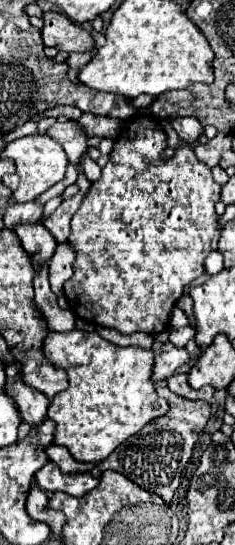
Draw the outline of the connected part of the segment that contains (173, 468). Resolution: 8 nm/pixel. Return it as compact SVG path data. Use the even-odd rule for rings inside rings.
M158 386L156 390L160 396L164 396L170 402L168 414L160 416L158 420L152 420L138 434L122 442L108 456L108 460L102 460L94 466L92 474L100 476L104 470L116 470L128 480L132 480L134 484L138 484L140 488L146 488L148 492L162 496L162 500L170 504L174 490L178 488L180 478L184 474L184 466L192 456L192 448L198 442L198 436L210 418L210 404L202 400L188 400L188 398L176 396L166 386Z

